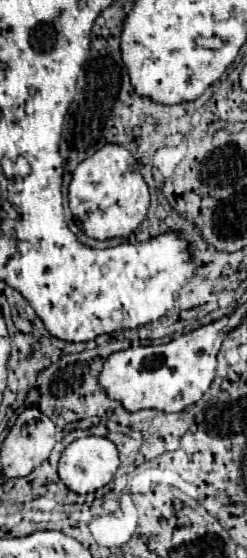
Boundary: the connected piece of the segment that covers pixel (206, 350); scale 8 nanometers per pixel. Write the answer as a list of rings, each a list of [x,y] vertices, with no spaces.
[[[227,320],[201,326],[181,338],[161,346],[139,346],[111,354],[99,374],[99,386],[111,400],[123,404],[127,412],[145,408],[161,412],[181,412],[195,404],[211,386],[217,368],[217,352],[225,338]]]

